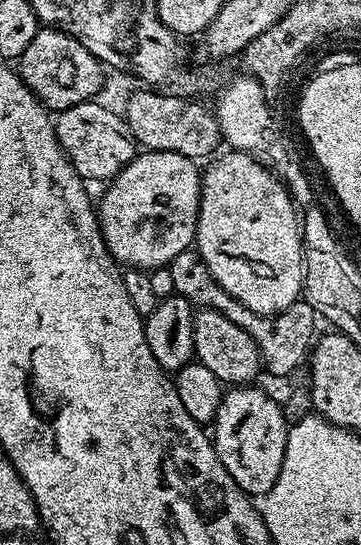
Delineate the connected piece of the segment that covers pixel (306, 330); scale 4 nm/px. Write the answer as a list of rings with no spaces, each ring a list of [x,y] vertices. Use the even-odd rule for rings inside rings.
[[[187,250],[176,254],[176,258],[172,258],[168,267],[174,283],[174,292],[177,295],[188,298],[188,302],[194,305],[195,309],[211,308],[224,314],[228,322],[236,322],[240,330],[248,333],[252,342],[256,342],[258,358],[265,371],[267,368],[274,376],[290,376],[311,355],[312,345],[316,340],[314,327],[320,324],[320,317],[305,298],[298,299],[292,306],[288,306],[282,312],[277,312],[275,316],[261,316],[248,310],[244,302],[236,302],[236,298],[232,298],[232,294],[224,290],[224,286],[214,281],[208,266],[204,266],[197,250]]]

